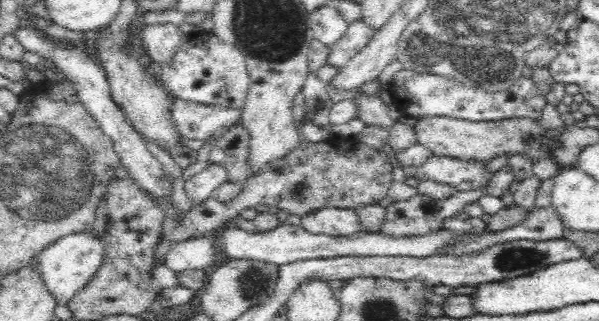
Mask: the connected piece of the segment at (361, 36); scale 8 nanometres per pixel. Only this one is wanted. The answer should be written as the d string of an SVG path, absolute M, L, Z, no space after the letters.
M361 20L350 23L346 34L330 47L327 64L335 69L346 66L351 58L354 58L360 50L370 43L374 34L375 31Z

